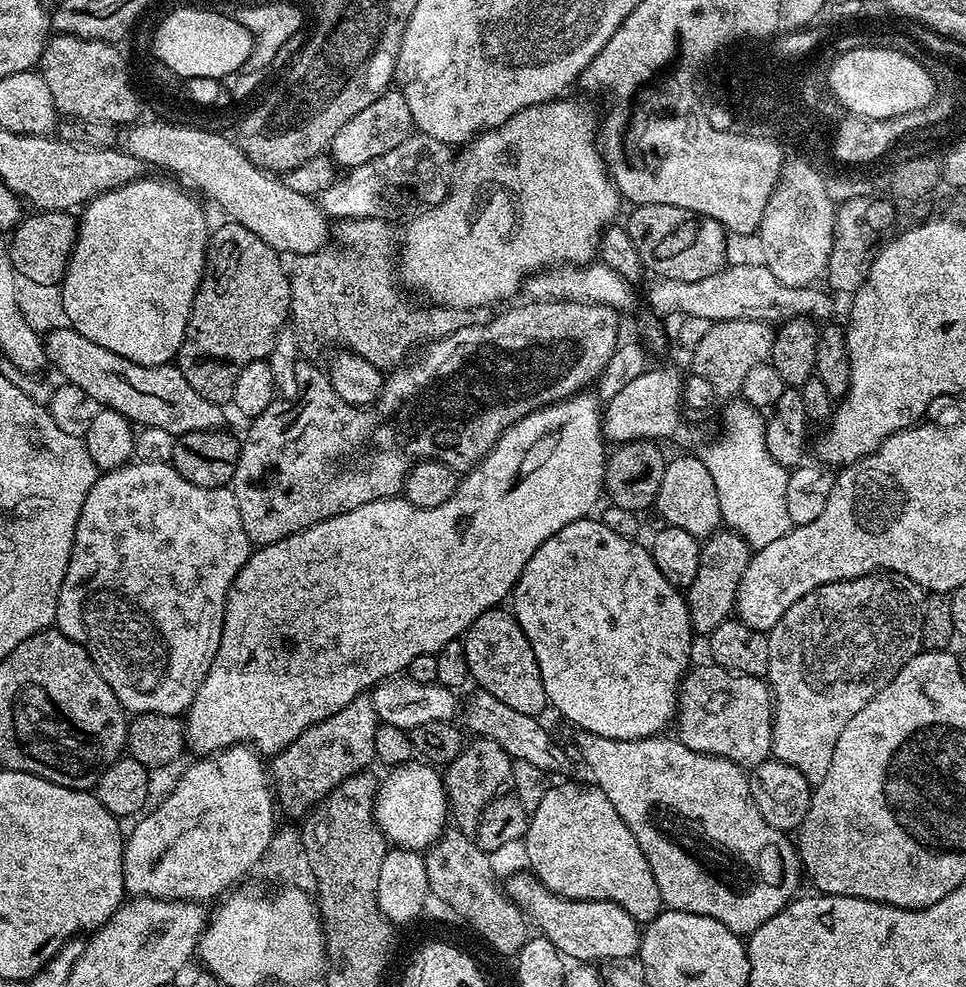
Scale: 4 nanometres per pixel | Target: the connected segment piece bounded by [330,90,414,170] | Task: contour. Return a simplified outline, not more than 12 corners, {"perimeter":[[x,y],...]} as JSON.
{"perimeter":[[389,90],[354,114],[330,145],[351,170],[413,132],[410,102]]}

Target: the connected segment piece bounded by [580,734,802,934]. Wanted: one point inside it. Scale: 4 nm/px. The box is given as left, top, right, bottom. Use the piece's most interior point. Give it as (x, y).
(657, 785)

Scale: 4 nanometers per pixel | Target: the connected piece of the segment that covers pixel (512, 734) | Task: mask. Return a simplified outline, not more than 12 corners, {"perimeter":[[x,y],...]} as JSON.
{"perimeter":[[476,690],[462,708],[473,737],[546,774],[567,766],[537,717]]}

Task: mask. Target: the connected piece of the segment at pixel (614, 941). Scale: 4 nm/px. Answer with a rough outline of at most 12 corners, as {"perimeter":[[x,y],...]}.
{"perimeter":[[531,871],[506,895],[572,962],[624,962],[641,925],[609,900],[567,900]]}

